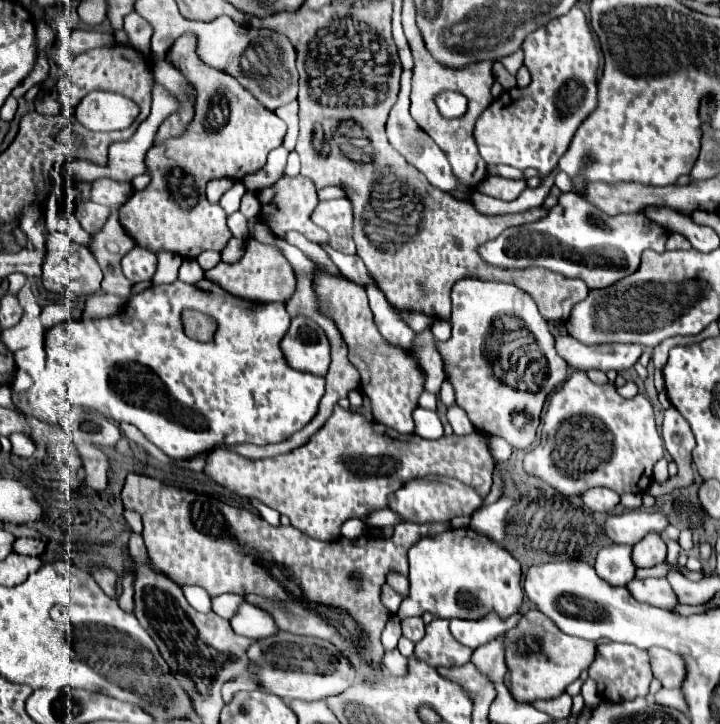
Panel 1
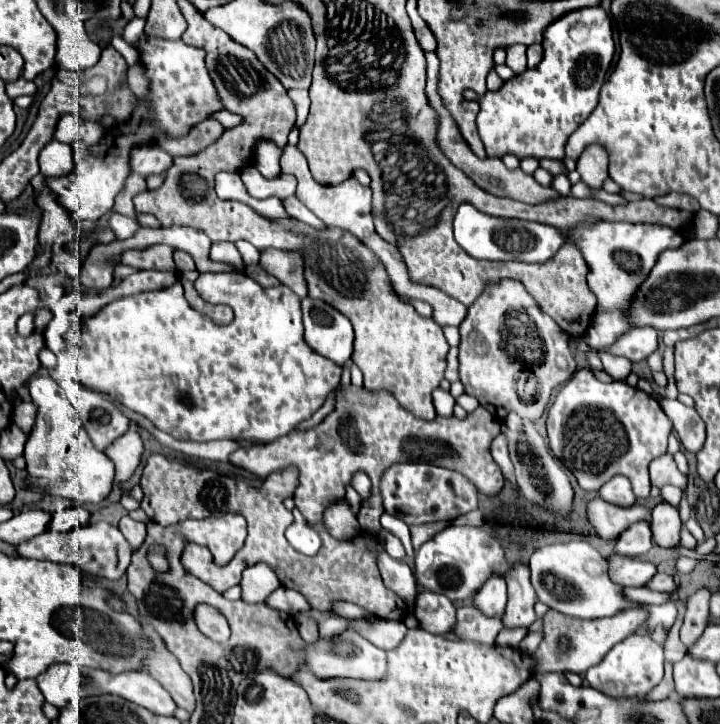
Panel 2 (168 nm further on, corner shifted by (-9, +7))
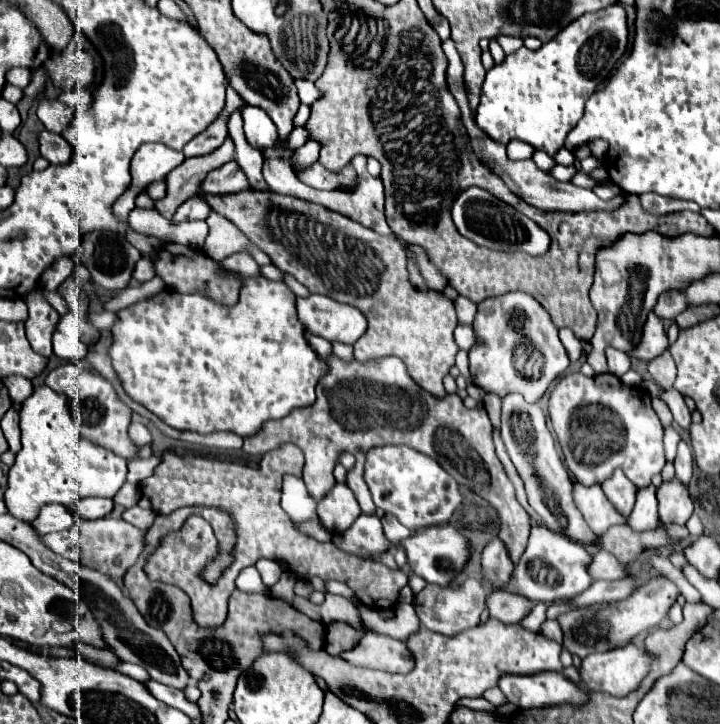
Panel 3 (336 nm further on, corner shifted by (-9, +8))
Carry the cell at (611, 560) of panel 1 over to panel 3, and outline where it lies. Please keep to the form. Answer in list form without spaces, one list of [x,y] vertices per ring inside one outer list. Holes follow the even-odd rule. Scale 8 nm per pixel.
[[[647,486],[647,488],[639,488],[637,492],[637,502],[635,508],[629,516],[629,526],[637,532],[641,530],[653,530],[659,522],[659,514],[657,514],[657,498],[655,498],[655,486]]]

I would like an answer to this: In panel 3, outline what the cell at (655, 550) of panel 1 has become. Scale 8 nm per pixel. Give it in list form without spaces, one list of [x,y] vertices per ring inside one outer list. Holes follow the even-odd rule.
[[[677,478],[663,482],[657,488],[657,500],[659,500],[659,518],[665,524],[685,524],[693,514],[689,490]]]

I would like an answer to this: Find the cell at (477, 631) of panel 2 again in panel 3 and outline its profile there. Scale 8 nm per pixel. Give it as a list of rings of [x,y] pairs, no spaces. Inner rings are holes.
[[[495,592],[487,596],[487,608],[489,608],[489,616],[505,624],[513,624],[529,614],[529,610],[533,608],[533,602],[523,596]]]

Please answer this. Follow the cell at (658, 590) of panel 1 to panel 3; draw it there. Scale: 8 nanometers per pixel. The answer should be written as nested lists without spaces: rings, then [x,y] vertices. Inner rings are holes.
[[[605,550],[595,552],[593,562],[589,562],[589,574],[593,580],[621,580],[625,578],[625,566]]]

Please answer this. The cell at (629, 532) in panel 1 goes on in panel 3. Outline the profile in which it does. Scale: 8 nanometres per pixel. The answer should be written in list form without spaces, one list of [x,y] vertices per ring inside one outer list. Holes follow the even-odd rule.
[[[573,482],[573,500],[577,502],[579,512],[583,514],[587,526],[595,534],[603,534],[609,526],[625,524],[625,518],[613,508],[613,504],[603,494],[601,486],[581,486]]]

